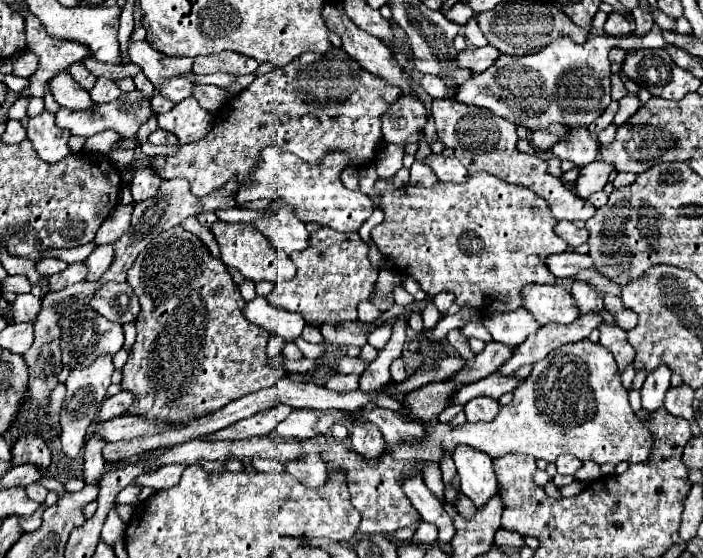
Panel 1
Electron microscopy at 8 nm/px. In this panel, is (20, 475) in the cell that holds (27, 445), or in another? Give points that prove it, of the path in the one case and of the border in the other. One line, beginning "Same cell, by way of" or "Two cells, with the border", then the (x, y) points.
Two cells, with the border (14, 465), (20, 466), (21, 464), (28, 463), (36, 464), (46, 472)

